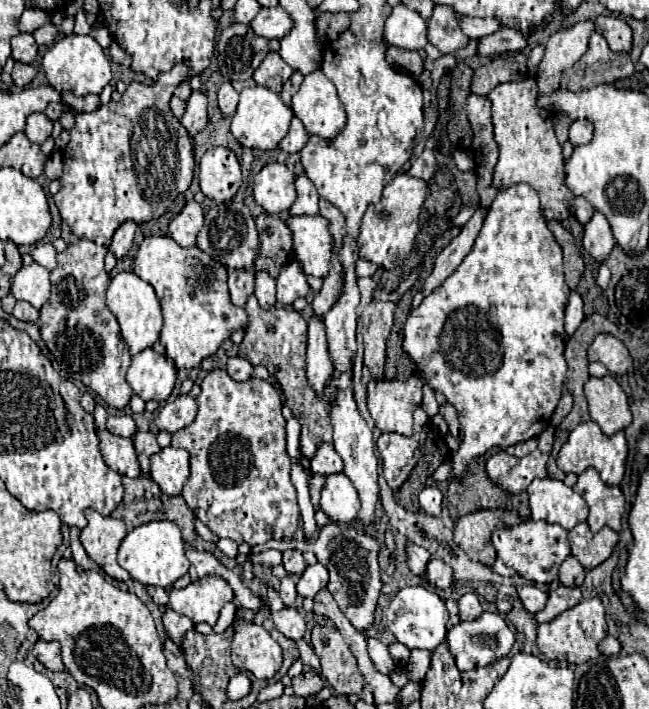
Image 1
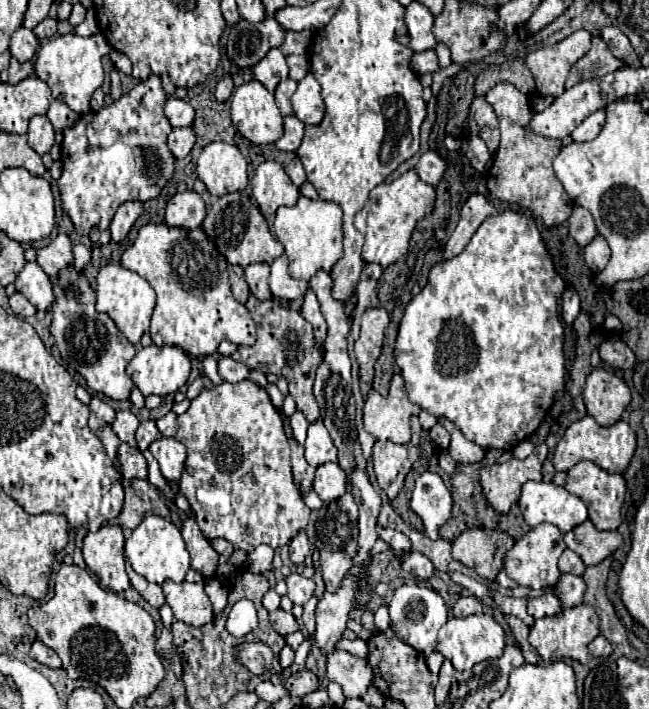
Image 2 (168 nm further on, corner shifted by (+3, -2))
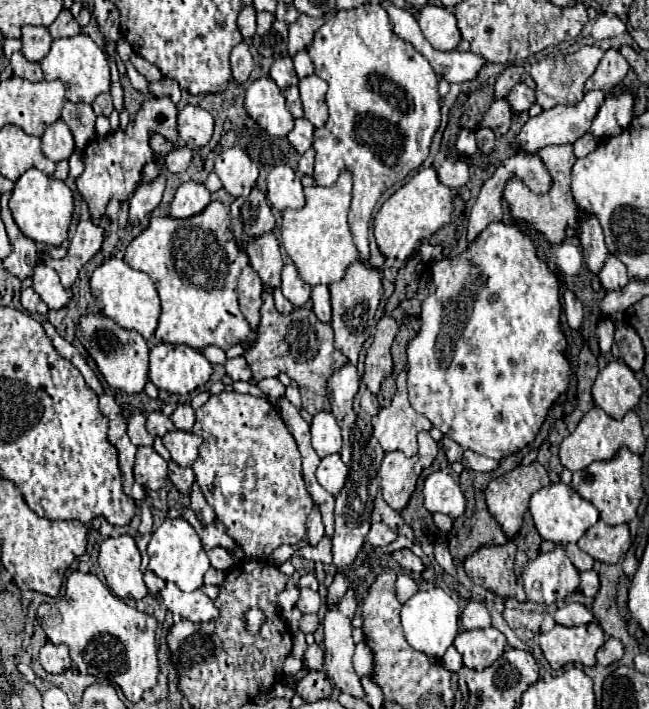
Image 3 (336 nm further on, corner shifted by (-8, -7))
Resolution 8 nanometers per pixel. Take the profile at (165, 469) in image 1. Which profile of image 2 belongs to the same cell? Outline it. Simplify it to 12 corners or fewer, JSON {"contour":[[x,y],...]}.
{"contour":[[158,438],[148,450],[162,476],[178,482],[186,446],[176,438]]}

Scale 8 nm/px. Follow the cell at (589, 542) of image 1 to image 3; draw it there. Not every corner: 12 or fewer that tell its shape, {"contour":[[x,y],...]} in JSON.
{"contour":[[603,521],[587,529],[579,549],[617,563],[631,545],[627,525]]}

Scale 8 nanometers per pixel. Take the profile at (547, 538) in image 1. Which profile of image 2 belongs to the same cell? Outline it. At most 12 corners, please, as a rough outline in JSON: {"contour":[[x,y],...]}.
{"contour":[[548,522],[504,554],[520,586],[554,588],[566,544]]}

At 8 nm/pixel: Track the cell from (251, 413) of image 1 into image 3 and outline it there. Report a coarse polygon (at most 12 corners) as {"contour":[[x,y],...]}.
{"contour":[[275,405],[195,411],[193,473],[247,559],[305,537],[313,499]]}

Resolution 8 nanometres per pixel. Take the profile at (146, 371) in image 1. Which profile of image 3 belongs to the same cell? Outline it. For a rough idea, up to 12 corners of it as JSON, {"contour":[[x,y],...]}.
{"contour":[[187,345],[151,349],[149,379],[189,395],[213,365]]}

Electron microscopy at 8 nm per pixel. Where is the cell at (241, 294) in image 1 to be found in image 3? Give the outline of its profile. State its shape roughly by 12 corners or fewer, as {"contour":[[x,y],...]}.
{"contour":[[247,265],[239,275],[239,305],[251,329],[259,325],[263,283]]}

